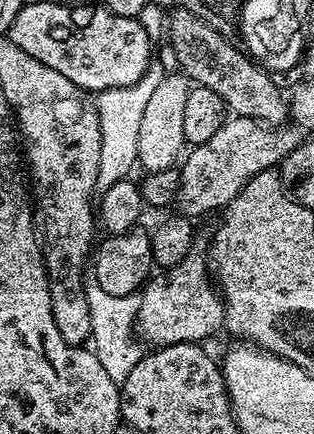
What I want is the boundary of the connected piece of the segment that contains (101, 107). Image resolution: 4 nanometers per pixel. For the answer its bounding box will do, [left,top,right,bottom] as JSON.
[93,45,177,192]

